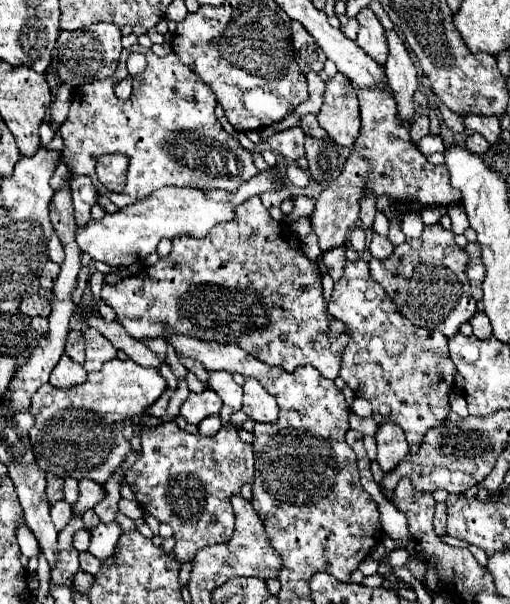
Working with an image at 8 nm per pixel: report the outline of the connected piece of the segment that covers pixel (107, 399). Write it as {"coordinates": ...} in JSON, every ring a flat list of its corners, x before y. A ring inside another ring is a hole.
{"coordinates":[[113,359,113,361,107,361,101,371,89,373,87,381,85,381,83,385,77,385,77,387,69,387,69,389,57,389,57,387,53,387,53,385,43,385,43,387,39,387,39,391,35,391,35,395,33,395,33,399,31,399,31,413,33,413,33,417,35,417,35,425,29,429,29,439,31,439,33,453,35,453,35,457,37,457,39,467,41,467,45,473,55,473,55,475,59,475,59,477,75,477,77,481,87,477,87,479,93,479,93,481,97,481,97,483,101,483,101,485,107,483,107,481,113,477,115,469,117,469,117,467,121,465,121,461,125,459,125,457,119,457,119,443,127,443,127,441,119,441,119,437,123,439,123,421,127,421,127,419,139,419,141,415,145,415,147,409,161,397,161,393,163,393,165,389,167,389,167,381,165,381,165,377,161,375,159,369,155,369,155,367,143,367,143,365,135,363,133,359,125,359,125,361]]}

